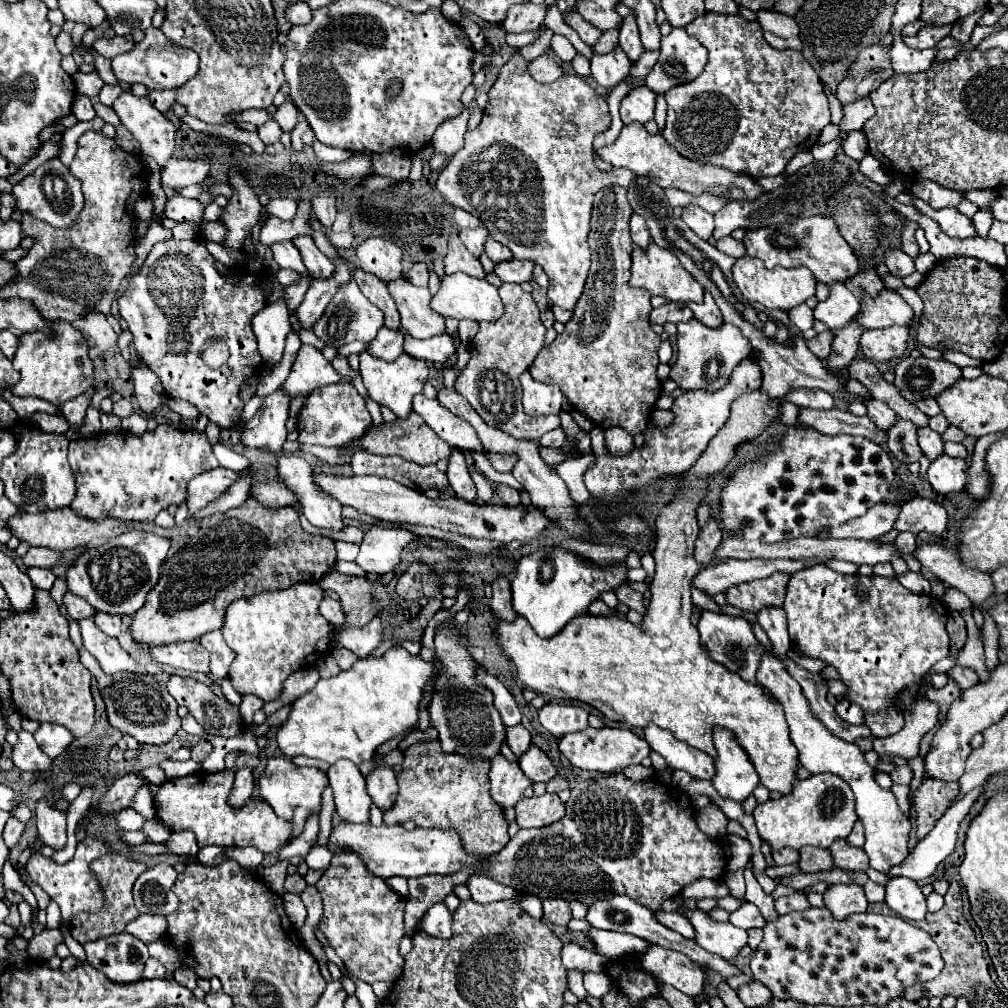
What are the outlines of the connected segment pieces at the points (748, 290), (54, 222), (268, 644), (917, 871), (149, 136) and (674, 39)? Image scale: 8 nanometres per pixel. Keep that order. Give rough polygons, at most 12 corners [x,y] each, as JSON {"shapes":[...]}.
{"shapes":[[[748,256],[732,276],[748,302],[792,310],[814,296],[802,266],[768,270]],[[58,158],[12,184],[18,210],[54,228],[84,206],[80,180]],[[324,590],[234,600],[228,680],[264,702],[328,656]],[[982,786],[936,822],[888,876],[924,880],[954,852],[960,820]],[[122,92],[114,106],[140,152],[160,170],[176,128],[148,96]],[[684,28],[662,36],[654,92],[692,82],[708,52]]]}

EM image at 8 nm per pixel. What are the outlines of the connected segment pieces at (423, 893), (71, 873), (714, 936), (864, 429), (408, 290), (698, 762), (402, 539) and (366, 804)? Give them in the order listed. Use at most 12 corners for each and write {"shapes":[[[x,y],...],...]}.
{"shapes":[[[470,868],[450,876],[408,880],[406,934],[432,904],[442,902],[454,884],[464,884]],[[78,842],[64,866],[38,852],[26,872],[60,906],[66,926],[104,906],[90,862],[112,848]],[[702,910],[688,914],[702,948],[726,960],[748,942],[738,926],[714,922]],[[802,408],[800,422],[824,434],[860,434],[880,446],[888,442],[868,416],[848,410]],[[404,274],[388,282],[402,328],[414,338],[444,332],[428,288]],[[656,724],[644,738],[672,770],[712,780],[712,758]],[[372,526],[356,564],[374,574],[392,572],[416,534]],[[348,760],[326,774],[336,814],[352,824],[370,822],[372,800],[358,766]]]}

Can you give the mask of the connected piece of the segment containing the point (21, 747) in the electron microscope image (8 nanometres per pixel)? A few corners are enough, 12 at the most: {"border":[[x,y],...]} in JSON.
{"border":[[30,732],[18,734],[12,762],[24,772],[48,770],[52,760]]}

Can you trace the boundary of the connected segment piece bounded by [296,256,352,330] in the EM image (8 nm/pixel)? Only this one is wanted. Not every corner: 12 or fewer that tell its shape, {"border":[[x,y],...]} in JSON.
{"border":[[342,256],[332,278],[310,282],[296,316],[306,330],[324,314],[324,308],[342,284],[352,280]]}

